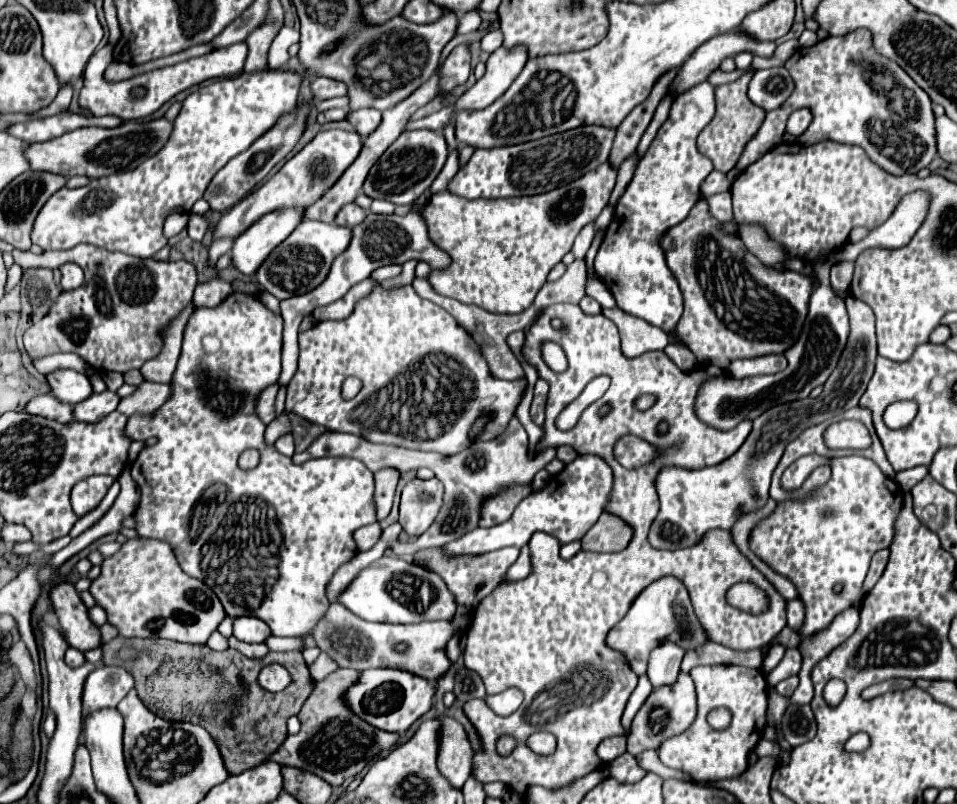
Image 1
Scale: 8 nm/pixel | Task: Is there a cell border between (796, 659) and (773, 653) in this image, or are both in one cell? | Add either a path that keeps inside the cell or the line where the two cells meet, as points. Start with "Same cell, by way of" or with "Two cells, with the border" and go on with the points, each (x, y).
Two cells, with the border (764, 673), (770, 672), (770, 670), (773, 670), (780, 663), (780, 660), (782, 660), (782, 658), (784, 657), (785, 651), (787, 649)

